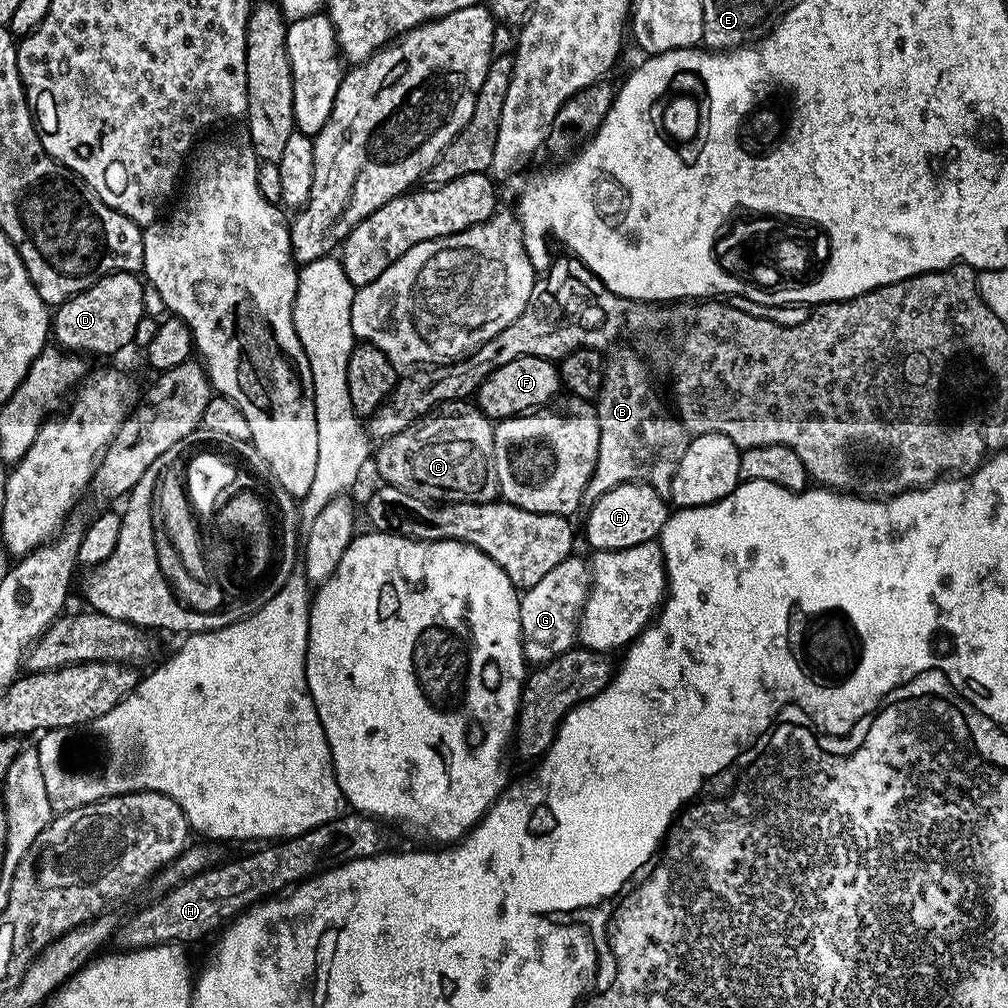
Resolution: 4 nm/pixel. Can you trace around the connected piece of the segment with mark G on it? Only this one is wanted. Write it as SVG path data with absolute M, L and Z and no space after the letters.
M573 554L566 557L554 570L549 570L534 586L523 589L520 598L520 633L525 661L539 666L550 662L558 654L569 652L578 640L580 612L588 597L590 568Z

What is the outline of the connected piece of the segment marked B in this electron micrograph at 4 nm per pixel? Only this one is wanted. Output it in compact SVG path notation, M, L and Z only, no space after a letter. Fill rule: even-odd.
M616 356L613 360L609 359L604 365L604 381L594 407L598 418L598 458L594 474L588 479L584 491L583 503L593 505L596 500L622 483L649 484L657 492L668 494L678 464L687 450L690 433L679 415L673 414L670 408L668 413L667 406L652 389L652 384L648 381L647 366L636 356Z

